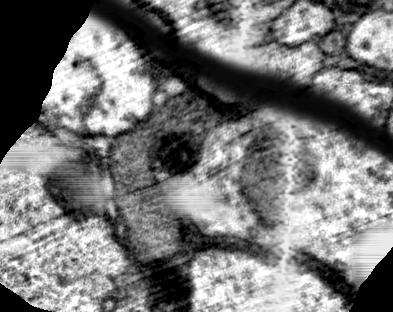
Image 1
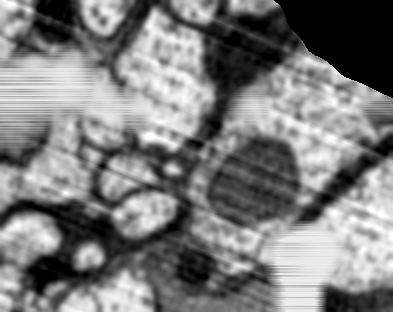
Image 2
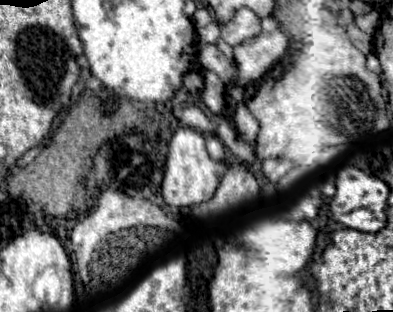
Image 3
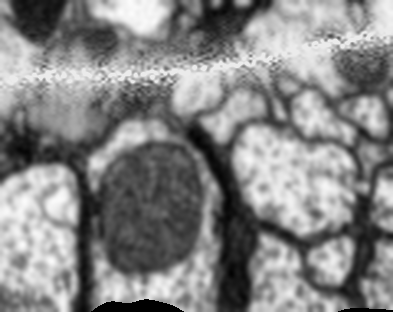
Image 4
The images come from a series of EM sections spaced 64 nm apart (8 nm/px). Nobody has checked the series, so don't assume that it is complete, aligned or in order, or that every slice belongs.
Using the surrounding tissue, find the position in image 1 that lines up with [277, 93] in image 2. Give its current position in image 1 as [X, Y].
[371, 165]

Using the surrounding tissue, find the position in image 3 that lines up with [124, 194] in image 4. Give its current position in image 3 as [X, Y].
[108, 270]

